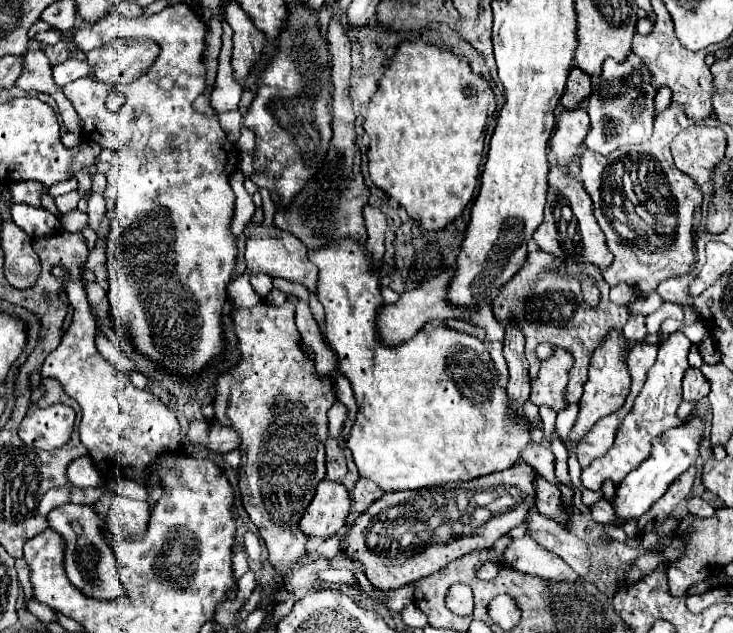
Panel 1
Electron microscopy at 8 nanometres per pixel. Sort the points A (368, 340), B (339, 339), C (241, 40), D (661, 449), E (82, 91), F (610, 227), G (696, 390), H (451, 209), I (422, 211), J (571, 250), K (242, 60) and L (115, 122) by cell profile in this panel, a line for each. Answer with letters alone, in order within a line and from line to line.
A B
C K
D
E L
F
G
H I
J

